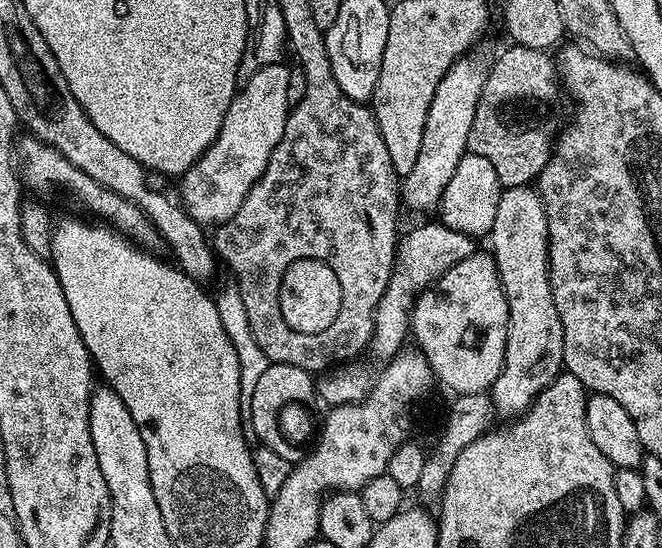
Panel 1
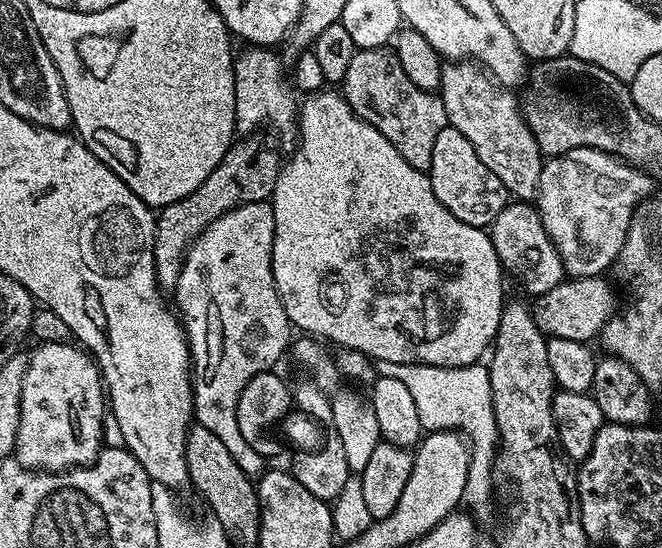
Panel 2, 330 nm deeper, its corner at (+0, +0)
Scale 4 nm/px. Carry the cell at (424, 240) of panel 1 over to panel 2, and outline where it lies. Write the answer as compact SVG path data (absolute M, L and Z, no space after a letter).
M508 203L490 225L490 235L500 259L500 267L505 273L512 275L513 272L520 279L520 284L529 292L529 297L546 294L546 290L554 290L554 286L565 279L564 263L550 234L546 234L546 226L542 226L542 218L535 203Z

